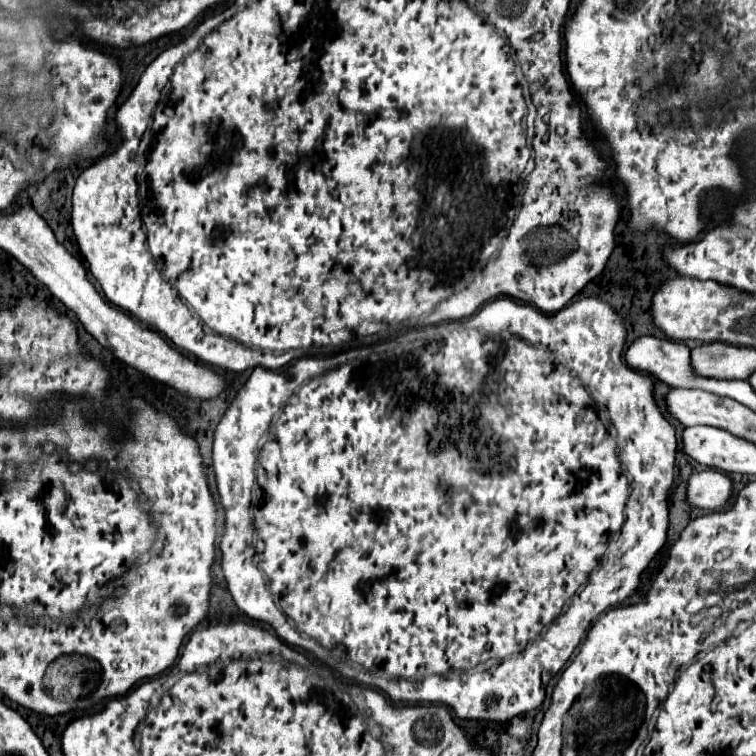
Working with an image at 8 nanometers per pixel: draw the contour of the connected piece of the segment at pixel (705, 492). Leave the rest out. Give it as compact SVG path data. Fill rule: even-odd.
M716 469L694 473L688 481L688 503L700 509L720 509L728 503L734 483Z

